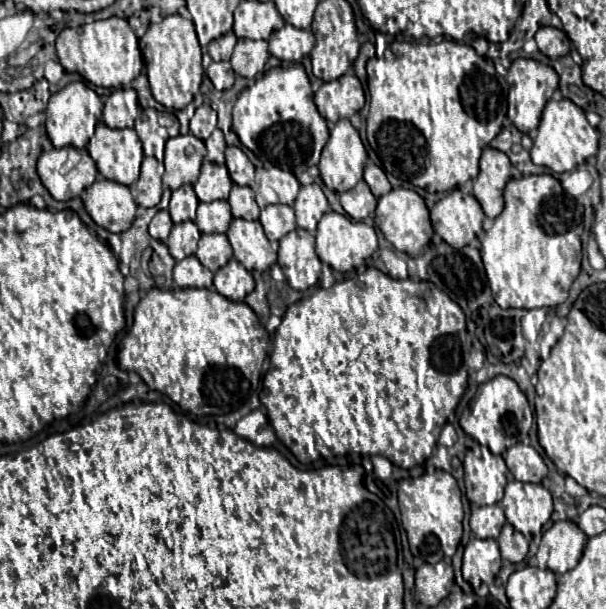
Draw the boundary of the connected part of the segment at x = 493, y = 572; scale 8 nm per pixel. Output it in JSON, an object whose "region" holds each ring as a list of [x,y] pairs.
{"region":[[[471,538],[469,544],[464,547],[462,559],[463,578],[469,580],[477,590],[483,582],[491,584],[501,568],[501,554],[499,546],[493,538],[481,540]]]}

